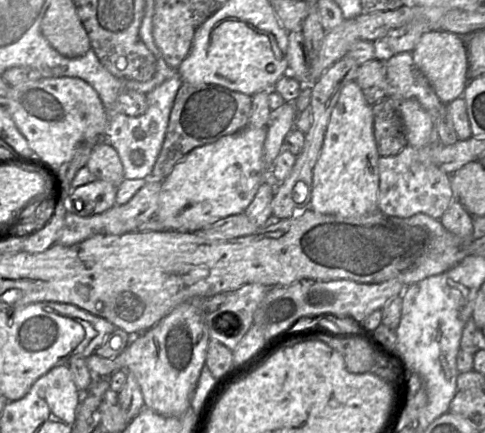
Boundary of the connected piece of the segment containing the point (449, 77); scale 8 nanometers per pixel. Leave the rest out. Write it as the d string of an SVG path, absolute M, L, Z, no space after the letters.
M430 31L421 36L411 52L415 66L426 77L439 100L448 104L462 97L468 83L468 58L465 39L445 31Z

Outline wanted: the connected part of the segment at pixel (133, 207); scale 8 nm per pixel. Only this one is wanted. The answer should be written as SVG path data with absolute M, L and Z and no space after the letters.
M149 178L149 181L129 202L123 205L114 205L112 208L101 214L81 217L73 213L67 213L57 243L65 246L72 246L96 235L117 236L136 231L141 225L151 220L156 214L159 205L161 182L162 181L150 180Z

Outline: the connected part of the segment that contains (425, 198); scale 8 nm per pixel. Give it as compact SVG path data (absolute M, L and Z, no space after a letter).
M432 143L416 148L406 145L397 155L378 160L379 191L378 210L388 216L408 218L426 214L440 219L454 200L450 175L441 171L430 160Z

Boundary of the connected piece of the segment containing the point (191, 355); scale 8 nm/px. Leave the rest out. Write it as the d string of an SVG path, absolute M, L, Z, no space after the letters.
M190 301L178 305L154 327L138 334L117 357L102 358L93 353L85 361L95 377L111 376L119 370L131 372L140 386L144 408L177 417L190 407L209 340L199 301Z

